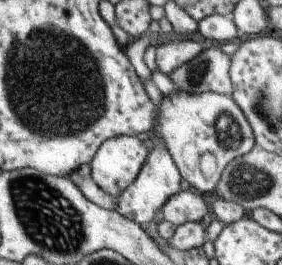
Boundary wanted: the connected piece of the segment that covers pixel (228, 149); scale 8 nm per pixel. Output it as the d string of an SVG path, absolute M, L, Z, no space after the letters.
M174 87L170 95L162 97L157 119L160 122L155 130L135 136L141 141L152 138L164 141L175 165L181 170L183 179L201 193L215 194L225 168L237 158L246 156L255 147L256 135L244 109L232 96L222 93L191 93Z

